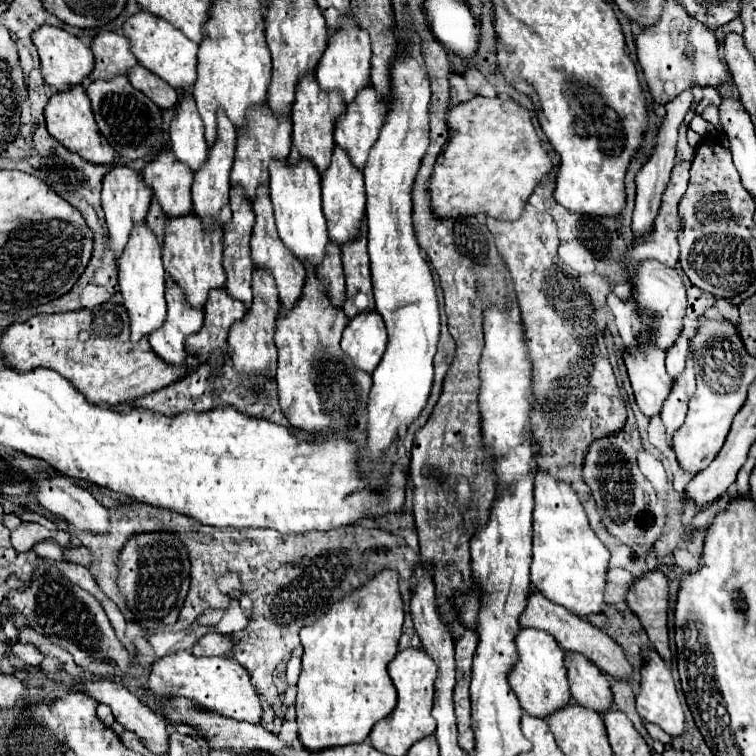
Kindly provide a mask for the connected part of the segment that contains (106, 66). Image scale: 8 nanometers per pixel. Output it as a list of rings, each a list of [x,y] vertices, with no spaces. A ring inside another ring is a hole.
[[[102,31],[92,41],[92,53],[96,57],[96,67],[90,79],[112,79],[116,75],[126,75],[138,59],[130,49],[130,41],[124,35]],[[96,41],[96,45],[94,45]]]

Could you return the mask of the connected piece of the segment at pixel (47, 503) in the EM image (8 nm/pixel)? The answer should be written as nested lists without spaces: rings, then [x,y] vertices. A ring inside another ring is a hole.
[[[50,477],[38,483],[36,497],[44,509],[62,515],[76,531],[106,533],[110,529],[108,511],[70,479]]]

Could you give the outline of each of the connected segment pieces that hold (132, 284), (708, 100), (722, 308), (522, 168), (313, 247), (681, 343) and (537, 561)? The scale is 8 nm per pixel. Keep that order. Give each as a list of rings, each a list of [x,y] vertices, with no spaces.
[[[138,225],[128,239],[128,245],[118,259],[118,281],[124,307],[130,315],[130,341],[138,343],[152,331],[160,329],[166,321],[166,299],[164,299],[164,267],[162,251],[154,233],[146,225]]]
[[[704,89],[704,97],[702,97],[702,101],[696,105],[696,113],[702,113],[708,105],[720,107],[720,95],[714,93],[714,89]]]
[[[716,298],[715,307],[719,309],[719,313],[723,318],[732,321],[732,323],[739,324],[740,315],[738,307],[733,305],[729,300]]]
[[[476,95],[452,107],[446,121],[452,133],[430,179],[432,211],[438,217],[484,213],[500,221],[518,219],[532,191],[552,171],[552,161],[536,135],[530,111],[514,99]]]
[[[306,161],[296,165],[274,165],[274,169],[270,169],[270,199],[274,205],[278,235],[286,249],[304,267],[318,269],[326,257],[326,245],[330,239],[326,233],[326,219],[320,201],[320,177],[314,173],[314,167],[306,165]]]
[[[682,335],[676,345],[666,353],[666,371],[668,375],[672,377],[672,381],[676,381],[682,371],[684,371],[684,365],[686,365],[686,355],[688,355],[688,337]]]
[[[536,473],[534,503],[532,585],[542,589],[550,601],[574,611],[578,617],[588,619],[594,613],[602,613],[610,551],[592,531],[578,495],[568,483],[548,473]]]

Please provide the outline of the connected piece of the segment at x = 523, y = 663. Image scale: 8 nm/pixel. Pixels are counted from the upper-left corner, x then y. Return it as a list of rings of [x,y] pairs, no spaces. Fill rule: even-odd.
[[[522,627],[516,633],[514,645],[518,649],[518,661],[508,673],[508,683],[514,689],[522,709],[534,717],[544,719],[570,699],[568,677],[564,667],[564,651],[558,647],[556,639],[550,633],[544,633],[540,629],[526,629],[526,627]]]

